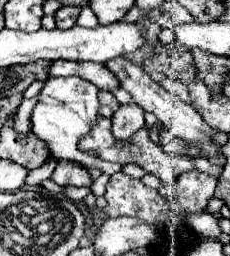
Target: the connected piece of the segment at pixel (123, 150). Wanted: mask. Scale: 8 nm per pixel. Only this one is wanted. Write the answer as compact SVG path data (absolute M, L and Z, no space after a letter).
M142 127L134 137L132 141L118 141L114 147L110 149L104 149L98 153L102 159L106 161L112 161L112 163L120 163L120 165L126 165L126 163L136 163L140 165L144 171L156 175L162 179L162 187L160 187L160 193L164 197L172 197L174 193L174 187L176 187L176 179L180 173L186 173L186 171L192 171L196 169L194 167L194 159L196 157L188 157L188 155L180 155L180 157L174 157L170 153L166 153L160 145L152 143L150 137L148 137L148 127Z

